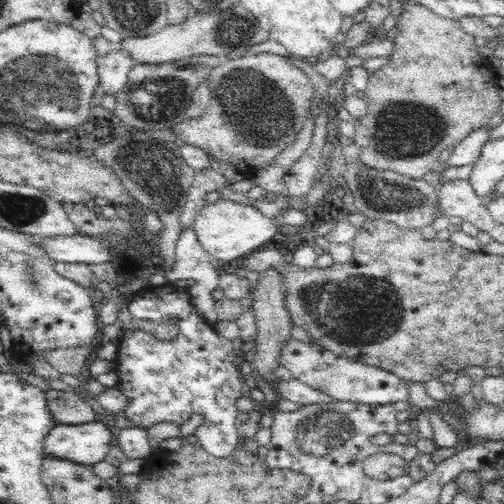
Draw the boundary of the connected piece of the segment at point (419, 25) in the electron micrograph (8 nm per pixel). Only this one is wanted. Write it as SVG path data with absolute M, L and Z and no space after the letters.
M402 2L402 11L399 16L396 16L396 26L393 27L396 31L396 36L392 41L394 48L387 57L387 62L374 72L369 73L368 86L363 90L364 101L367 104L366 116L354 121L355 136L354 142L360 147L359 159L374 169L393 170L403 174L405 177L420 180L428 172L432 172L432 168L437 165L436 159L444 150L454 148L459 142L462 142L474 130L488 125L492 116L497 113L499 106L503 103L499 95L498 80L500 73L492 65L490 58L486 58L479 54L479 48L475 44L475 36L468 34L462 30L460 23L452 18L442 18L434 14L429 8L418 4L417 2Z

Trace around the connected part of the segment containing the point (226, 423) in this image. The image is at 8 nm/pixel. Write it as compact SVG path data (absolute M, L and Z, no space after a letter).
M176 285L144 287L132 296L127 308L134 316L150 323L162 324L168 320L175 320L178 328L178 336L172 340L160 340L155 334L145 330L127 331L118 342L116 358L118 377L120 384L118 389L129 398L129 405L122 410L122 414L131 420L131 426L144 426L150 428L159 422L173 422L184 424L192 414L202 414L204 423L198 427L195 435L198 436L200 447L205 454L212 458L228 458L238 444L238 431L235 428L236 400L242 398L242 376L237 360L238 344L221 337L212 324L198 315L192 305L188 290L178 288Z

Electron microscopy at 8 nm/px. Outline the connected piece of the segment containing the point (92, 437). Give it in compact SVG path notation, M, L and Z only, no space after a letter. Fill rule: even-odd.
M102 421L77 425L57 424L44 439L43 454L92 465L105 460L114 444L112 436L112 431Z

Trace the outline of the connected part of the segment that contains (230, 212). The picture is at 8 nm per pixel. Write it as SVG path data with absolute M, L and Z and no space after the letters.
M222 198L212 202L212 204L206 204L206 206L198 212L194 219L193 228L196 232L198 243L200 243L206 252L208 252L213 259L222 266L232 265L247 255L261 250L261 246L272 239L278 230L275 220L260 213L253 203L240 204L231 201L230 199Z

